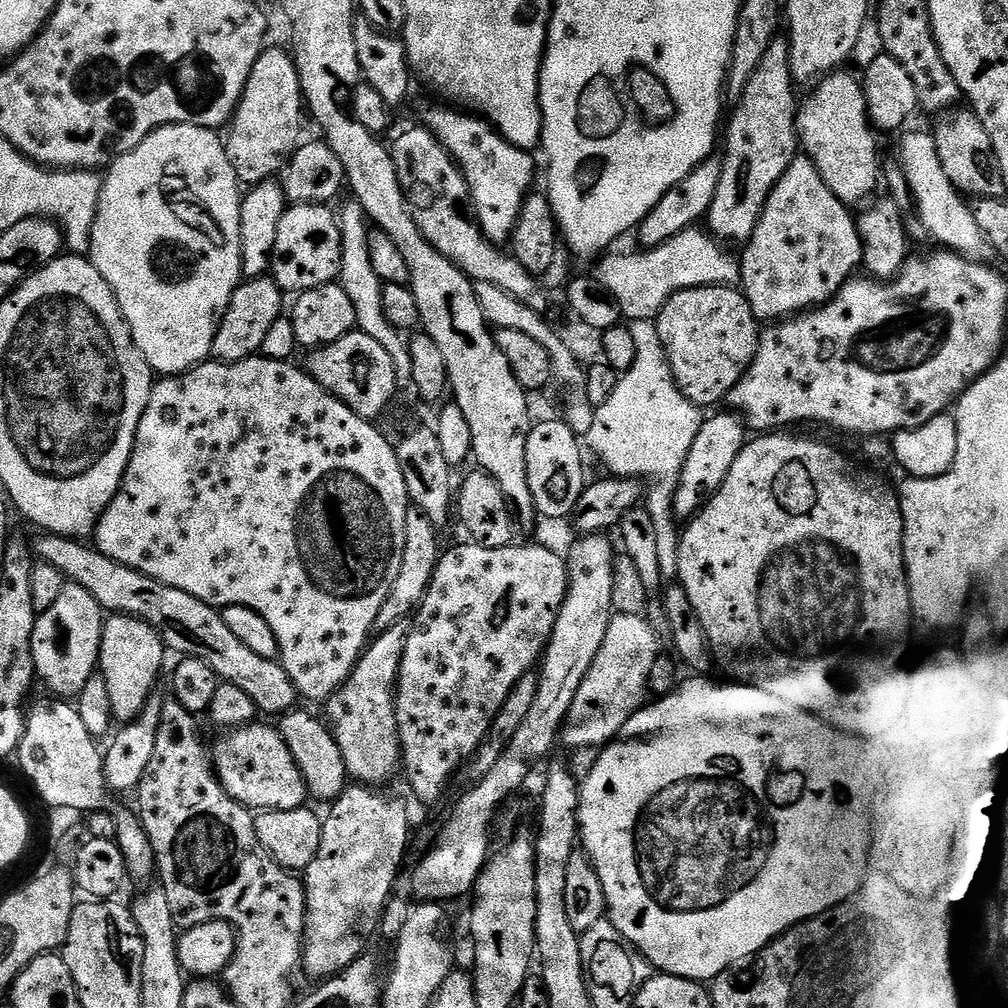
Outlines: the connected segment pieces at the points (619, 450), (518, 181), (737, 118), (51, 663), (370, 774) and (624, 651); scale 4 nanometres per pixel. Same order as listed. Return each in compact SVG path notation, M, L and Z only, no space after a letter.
M633 320L627 325L627 327L630 330L630 335L632 335L634 338L634 366L630 366L630 370L619 373L614 390L610 394L610 398L606 398L606 402L602 402L595 409L593 414L594 422L592 427L590 427L590 432L586 437L586 444L587 447L588 444L590 447L592 447L593 454L596 455L597 458L600 459L610 471L612 471L609 473L611 473L613 477L637 478L636 476L641 476L641 478L644 480L656 480L652 485L649 486L648 496L646 492L646 504L648 500L646 511L648 513L648 517L652 519L652 529L656 535L656 561L660 567L660 575L664 578L668 578L668 576L672 578L676 576L676 559L678 558L678 546L680 545L680 541L678 539L678 524L672 515L672 495L676 489L675 479L677 476L679 476L680 471L682 470L682 462L686 462L686 454L690 454L690 445L694 443L694 437L698 435L698 430L702 426L702 422L704 421L705 417L702 415L702 409L700 405L690 402L690 398L686 398L686 394L682 394L682 390L678 390L678 386L674 382L674 374L672 373L672 367L668 361L668 355L662 346L662 338L656 329L655 320Z
M452 106L440 107L444 108L432 108L425 114L423 127L436 135L438 142L460 165L460 172L468 183L468 193L472 195L474 219L485 238L497 246L507 245L511 241L514 226L520 221L524 198L531 189L528 187L536 176L533 153L514 147L487 120L475 114Z
M784 38L772 40L770 46L766 46L766 54L762 54L762 62L758 62L750 82L746 82L742 94L735 101L736 109L733 110L732 121L728 124L728 141L724 144L718 190L714 194L714 202L706 217L707 231L721 241L747 242L751 240L752 231L756 229L756 223L760 220L765 202L770 198L774 186L782 178L790 162L798 155L796 134L798 96L796 100L795 90L797 91L788 61L788 41Z
M65 583L62 595L50 610L39 613L34 626L32 649L36 675L49 688L49 693L60 698L75 698L90 682L100 662L100 643L106 613L99 602L82 586Z
M399 620L390 630L375 633L370 643L360 656L360 661L354 666L354 670L346 682L323 705L323 715L326 723L332 730L332 738L335 740L338 750L342 750L342 762L346 766L349 777L357 785L379 789L388 786L395 778L396 772L402 768L402 753L400 751L400 735L398 734L396 718L396 678L400 673L402 664L402 650L406 648L406 638L410 627L408 620Z
M613 615L612 620L608 623L606 636L602 638L602 646L598 650L586 678L582 678L582 686L578 686L578 694L574 694L574 702L570 706L568 716L564 719L562 744L568 748L600 750L619 736L629 718L645 703L650 666L654 666L654 658L658 655L656 640L658 640L657 632L648 625L647 619L643 615Z

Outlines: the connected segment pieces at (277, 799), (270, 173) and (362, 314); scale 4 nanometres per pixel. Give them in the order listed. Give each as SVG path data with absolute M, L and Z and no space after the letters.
M253 722L229 731L210 748L210 759L220 784L237 802L249 810L294 810L305 807L308 788L302 774L280 737L279 731L268 724Z
M265 47L242 94L239 106L227 125L224 149L234 166L234 174L241 185L251 186L279 177L289 159L302 143L300 127L306 120L304 92L300 88L300 79L293 53L287 47Z
M362 231L343 233L340 241L340 274L338 277L340 287L346 290L350 302L354 302L354 314L356 315L356 328L361 332L370 334L374 342L385 348L386 354L390 354L390 362L394 362L397 381L401 385L408 386L412 383L412 369L410 363L410 350L408 349L405 337L386 322L386 314L382 310L382 290L384 284L374 274L374 266L370 266L370 252L368 250L368 238Z

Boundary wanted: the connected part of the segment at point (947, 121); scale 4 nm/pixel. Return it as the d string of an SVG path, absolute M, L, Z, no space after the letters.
M949 111L937 119L941 119L937 122L936 128L934 127L938 162L942 162L942 170L946 170L948 181L956 187L957 192L965 197L1003 197L1006 185L1002 182L1002 174L996 165L996 155L994 146L990 142L990 134L986 134L986 130L982 126L982 122L978 122L975 112L960 111Z

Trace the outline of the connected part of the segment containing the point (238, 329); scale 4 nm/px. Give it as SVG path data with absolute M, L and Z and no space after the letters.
M271 275L253 276L241 282L230 298L230 306L218 326L218 334L214 334L212 356L220 362L231 362L257 355L270 326L282 319L283 312L280 311L284 308L284 300L285 293L280 291Z

